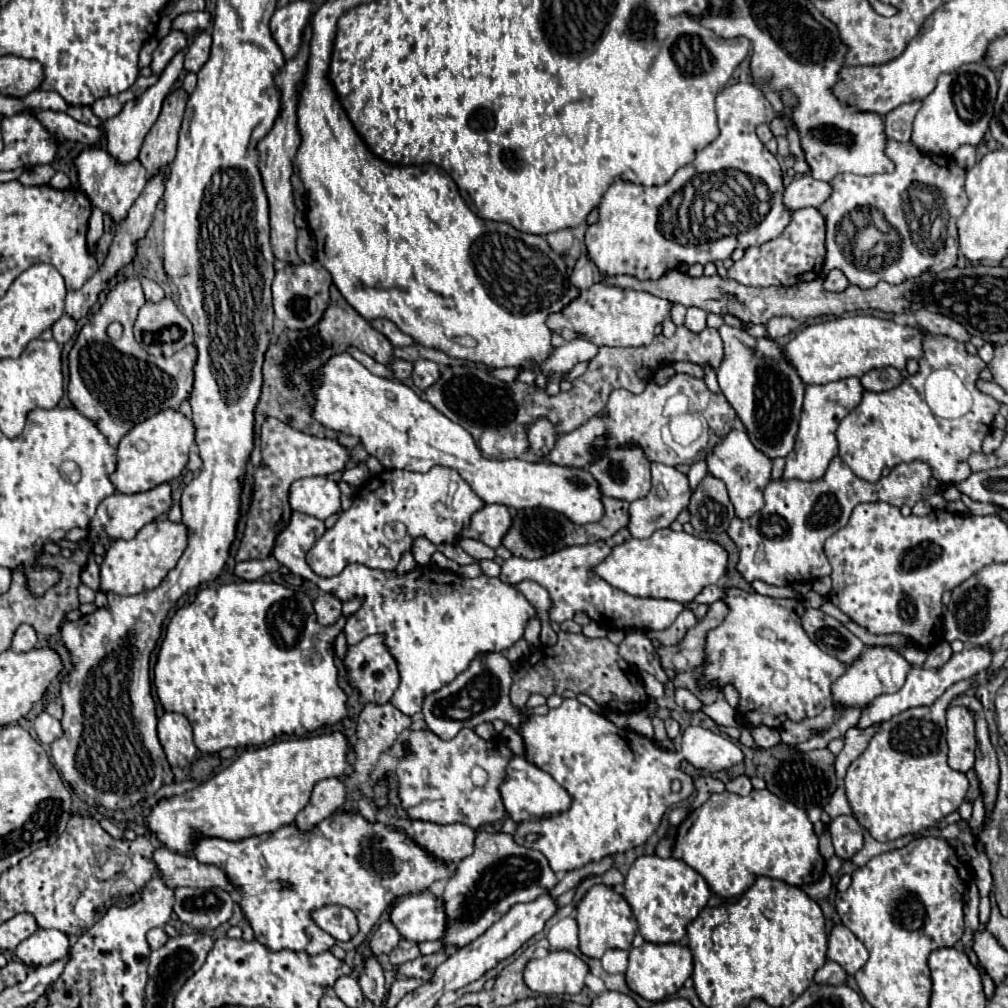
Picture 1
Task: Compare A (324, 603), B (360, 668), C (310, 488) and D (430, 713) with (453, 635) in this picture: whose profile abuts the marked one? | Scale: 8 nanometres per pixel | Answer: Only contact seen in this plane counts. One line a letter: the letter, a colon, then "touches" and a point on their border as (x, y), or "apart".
A: touches (334, 595)
B: touches (390, 652)
C: touches (309, 514)
D: touches (458, 674)

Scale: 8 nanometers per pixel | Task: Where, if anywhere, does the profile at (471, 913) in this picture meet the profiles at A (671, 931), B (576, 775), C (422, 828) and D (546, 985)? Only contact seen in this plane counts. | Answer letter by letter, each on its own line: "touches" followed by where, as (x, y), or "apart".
A: apart
B: touches (539, 851)
C: touches (471, 854)
D: apart

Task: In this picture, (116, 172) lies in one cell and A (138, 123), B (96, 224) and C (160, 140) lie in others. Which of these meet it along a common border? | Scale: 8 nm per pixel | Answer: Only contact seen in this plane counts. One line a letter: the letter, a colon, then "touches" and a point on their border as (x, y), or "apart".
A: touches (117, 158)
B: touches (99, 208)
C: touches (144, 166)

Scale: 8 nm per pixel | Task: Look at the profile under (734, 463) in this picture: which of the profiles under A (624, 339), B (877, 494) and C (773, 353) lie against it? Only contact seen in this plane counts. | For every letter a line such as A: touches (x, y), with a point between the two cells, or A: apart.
A: apart
B: touches (757, 510)
C: touches (758, 448)

